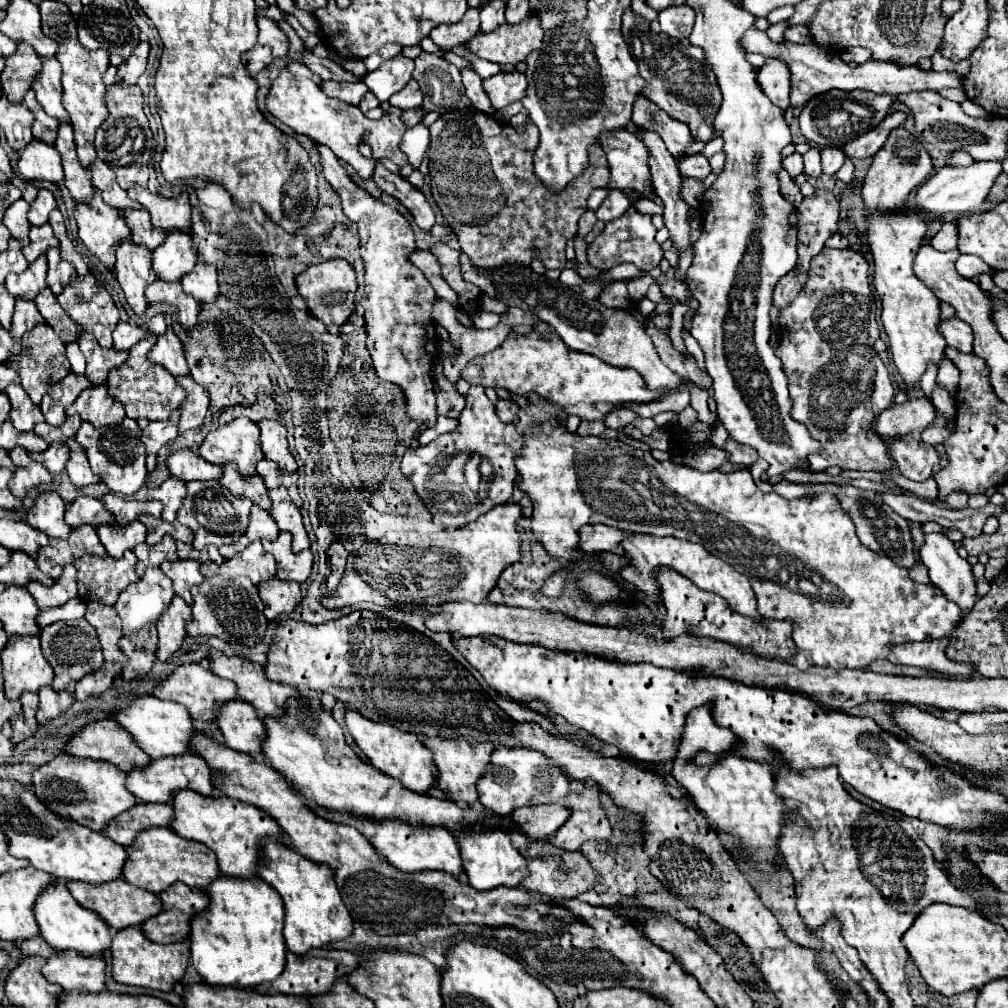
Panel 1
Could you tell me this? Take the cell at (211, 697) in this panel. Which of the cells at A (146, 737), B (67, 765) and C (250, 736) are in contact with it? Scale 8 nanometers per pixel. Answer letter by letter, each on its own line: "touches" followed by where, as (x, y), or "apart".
A: touches (177, 702)
B: apart
C: touches (222, 706)

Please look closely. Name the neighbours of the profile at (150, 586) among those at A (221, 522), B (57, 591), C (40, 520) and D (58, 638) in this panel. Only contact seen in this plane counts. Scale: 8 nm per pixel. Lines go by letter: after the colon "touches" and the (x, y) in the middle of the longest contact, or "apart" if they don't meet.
A: apart
B: apart
C: apart
D: apart

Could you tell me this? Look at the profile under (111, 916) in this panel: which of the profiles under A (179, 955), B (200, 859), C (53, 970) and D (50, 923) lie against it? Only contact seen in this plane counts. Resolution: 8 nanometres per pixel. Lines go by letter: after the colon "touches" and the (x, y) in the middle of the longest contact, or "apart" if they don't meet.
A: touches (126, 928)
B: touches (139, 887)
C: apart
D: touches (87, 907)

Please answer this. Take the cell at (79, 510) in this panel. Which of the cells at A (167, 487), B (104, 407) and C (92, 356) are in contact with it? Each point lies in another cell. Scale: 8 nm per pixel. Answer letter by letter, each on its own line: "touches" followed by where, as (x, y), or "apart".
A: apart
B: apart
C: apart

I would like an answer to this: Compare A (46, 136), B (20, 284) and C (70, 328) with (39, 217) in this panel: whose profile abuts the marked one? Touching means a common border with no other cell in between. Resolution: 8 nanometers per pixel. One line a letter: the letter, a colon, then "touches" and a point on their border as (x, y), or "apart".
A: apart
B: apart
C: apart

